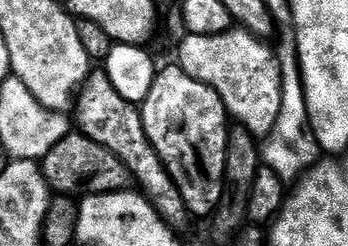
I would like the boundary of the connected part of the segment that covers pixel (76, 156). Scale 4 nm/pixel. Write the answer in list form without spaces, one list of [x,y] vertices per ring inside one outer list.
[[[78,130],[61,138],[61,142],[57,142],[57,146],[53,146],[53,150],[49,150],[47,157],[42,160],[41,167],[52,193],[72,198],[121,192],[133,180],[131,171],[117,154],[113,154],[113,150],[101,146],[93,138]]]

